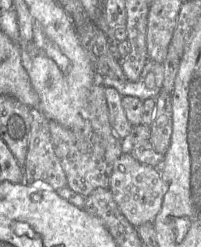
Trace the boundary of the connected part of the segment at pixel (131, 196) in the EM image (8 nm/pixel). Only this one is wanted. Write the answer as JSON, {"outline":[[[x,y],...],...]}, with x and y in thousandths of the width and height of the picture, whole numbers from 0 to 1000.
{"outline":[[[622,611],[562,672],[542,769],[632,895],[687,923],[721,903],[761,903],[806,842],[831,753],[791,680],[706,664]]]}

